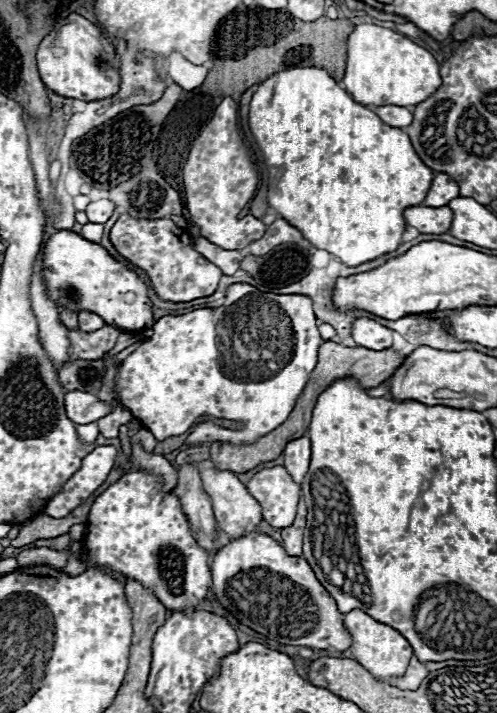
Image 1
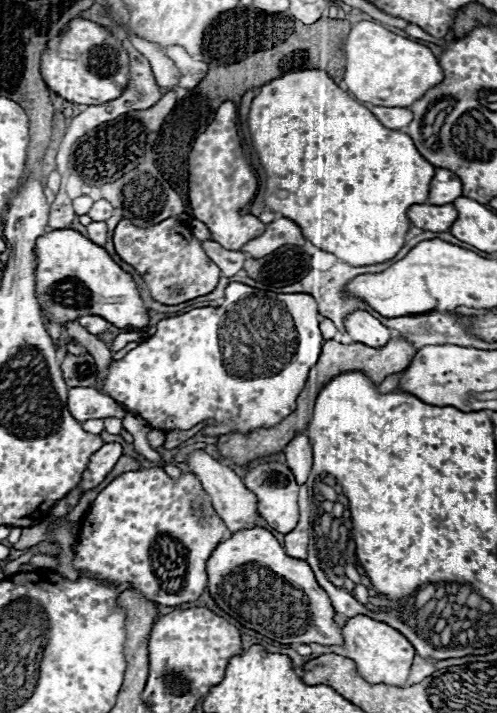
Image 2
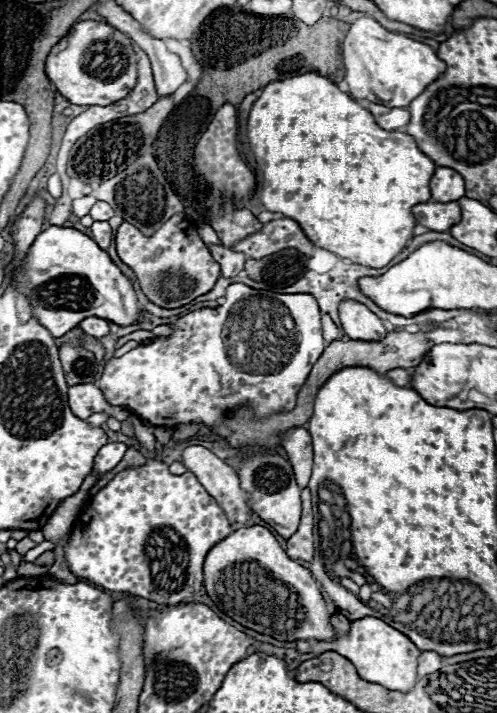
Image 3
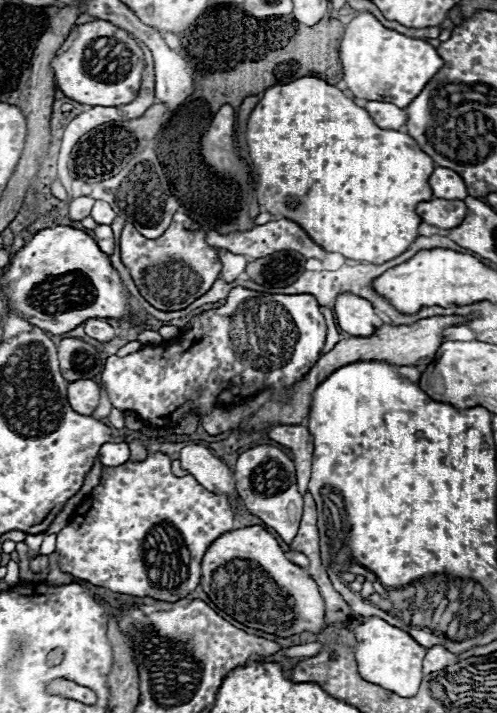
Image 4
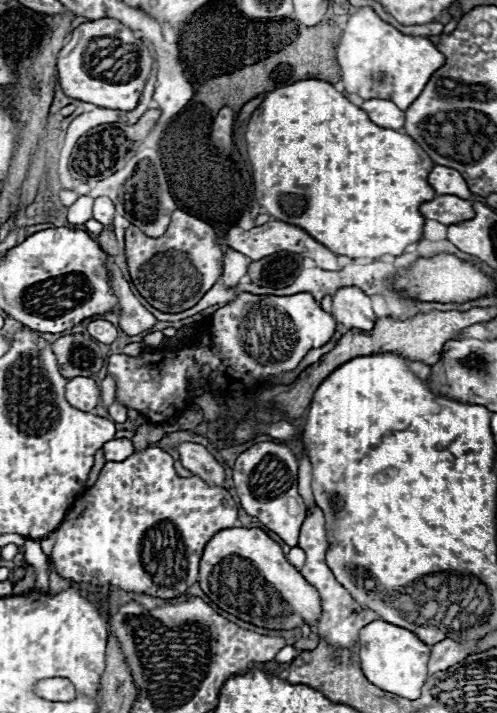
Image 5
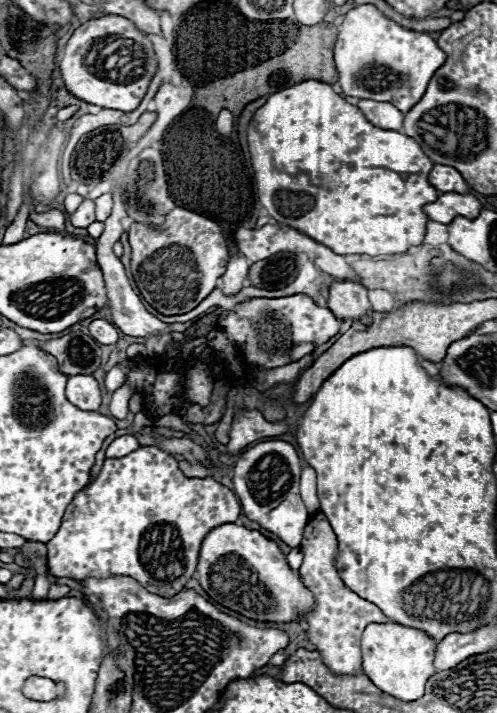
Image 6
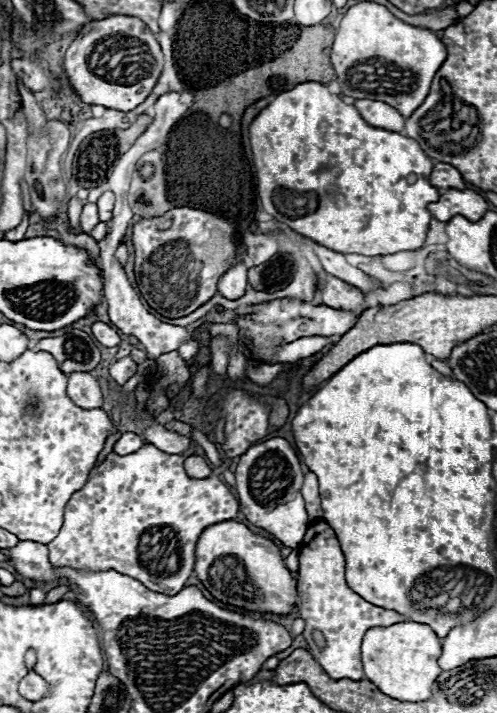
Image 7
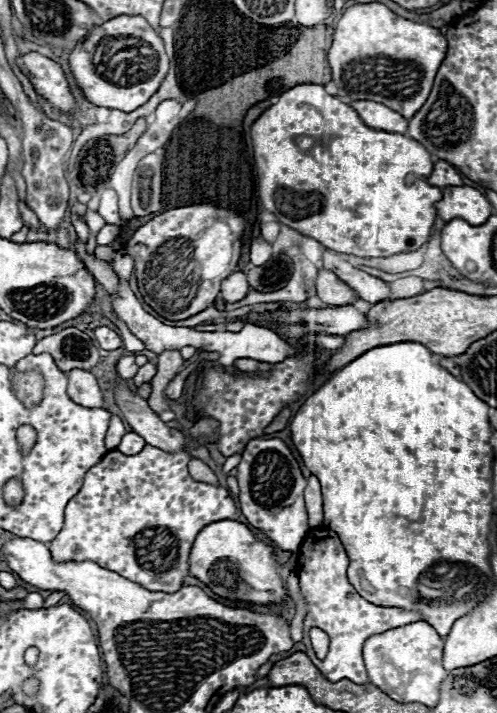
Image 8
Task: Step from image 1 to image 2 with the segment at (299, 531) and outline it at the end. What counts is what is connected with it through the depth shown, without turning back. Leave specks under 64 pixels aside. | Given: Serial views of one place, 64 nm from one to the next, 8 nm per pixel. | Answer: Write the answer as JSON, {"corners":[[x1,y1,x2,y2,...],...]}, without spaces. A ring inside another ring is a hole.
{"corners":[[300,516,300,524,286,534,286,554,298,560,306,560,308,558,308,536,310,536,310,520,308,516]]}

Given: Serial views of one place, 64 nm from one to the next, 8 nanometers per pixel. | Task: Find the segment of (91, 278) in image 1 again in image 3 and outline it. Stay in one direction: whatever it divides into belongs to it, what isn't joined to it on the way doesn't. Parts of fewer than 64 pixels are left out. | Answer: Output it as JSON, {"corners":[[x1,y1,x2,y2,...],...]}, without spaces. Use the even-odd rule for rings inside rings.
{"corners":[[50,226,42,230,32,246,26,252,26,258,22,260,20,268,14,270,16,288,20,294,28,296,28,302,32,306,34,318,52,332,54,338,64,336,72,328,76,328,84,318,96,316,110,320,118,326,128,326,140,320,140,308,136,294,130,286,130,280,118,270,118,266,110,260,110,256,84,232,76,228,64,228,64,226]]}

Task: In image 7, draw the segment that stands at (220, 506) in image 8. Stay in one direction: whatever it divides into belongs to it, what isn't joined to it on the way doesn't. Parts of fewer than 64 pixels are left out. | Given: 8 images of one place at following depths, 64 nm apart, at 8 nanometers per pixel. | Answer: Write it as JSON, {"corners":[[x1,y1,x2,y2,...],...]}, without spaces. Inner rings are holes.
{"corners":[[144,444,138,452,118,456,110,452,106,460,92,468,86,484,78,490,64,512,64,526,60,534,48,544,50,562,54,568,96,568,116,570,120,574,140,580,148,590,174,596,184,588,194,568,194,548,204,528,234,520,238,514,238,500,216,476,206,480,190,478,184,470,186,456,166,454,152,444]]}

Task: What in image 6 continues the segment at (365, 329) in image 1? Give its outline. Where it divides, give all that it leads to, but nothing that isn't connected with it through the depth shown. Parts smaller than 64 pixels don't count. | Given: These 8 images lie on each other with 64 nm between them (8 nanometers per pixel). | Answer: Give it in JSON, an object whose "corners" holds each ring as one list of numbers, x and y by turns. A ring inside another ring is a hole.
{"corners":[[332,282,328,288,328,308,332,308,338,318,352,318,354,322,364,320,370,324,370,318,366,318,372,310,368,302,368,290,360,284]]}

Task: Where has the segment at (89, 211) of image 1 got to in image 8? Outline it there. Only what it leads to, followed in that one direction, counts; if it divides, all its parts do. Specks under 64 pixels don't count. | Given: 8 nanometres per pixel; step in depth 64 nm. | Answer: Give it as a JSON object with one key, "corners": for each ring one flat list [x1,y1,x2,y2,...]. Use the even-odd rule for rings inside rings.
{"corners":[[108,188,104,190,102,198,100,198,100,208,98,212,106,218,108,224,120,224,120,212,118,212,118,194]]}

